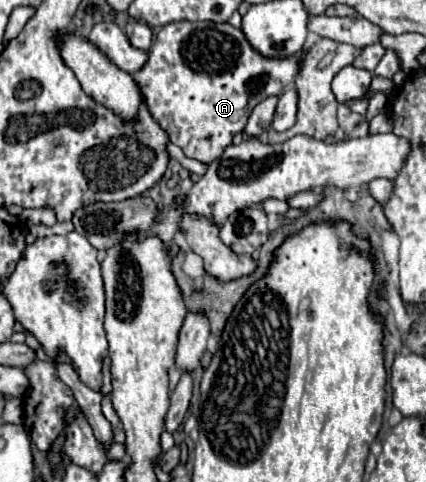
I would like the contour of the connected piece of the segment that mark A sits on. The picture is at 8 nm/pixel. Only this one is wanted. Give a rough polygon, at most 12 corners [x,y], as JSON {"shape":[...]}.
{"shape":[[228,22],[162,26],[134,74],[150,116],[210,164],[302,60]]}

